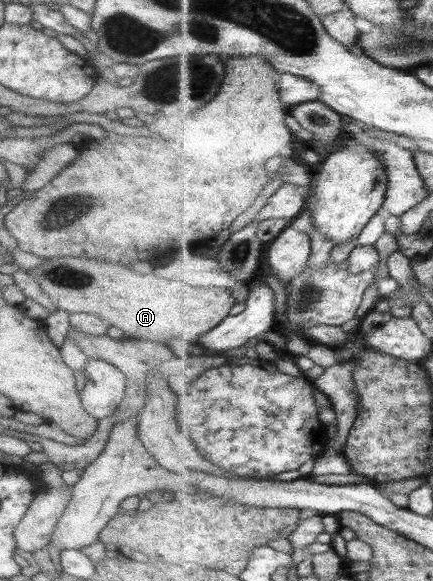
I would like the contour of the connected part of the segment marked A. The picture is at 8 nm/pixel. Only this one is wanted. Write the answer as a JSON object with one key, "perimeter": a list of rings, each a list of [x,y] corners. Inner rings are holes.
{"perimeter":[[[79,257],[45,258],[39,266],[27,270],[27,274],[34,279],[42,293],[49,297],[58,310],[70,313],[88,313],[99,317],[111,327],[123,332],[125,337],[141,340],[163,342],[179,347],[193,347],[201,336],[221,325],[237,300],[231,291],[221,287],[195,287],[181,285],[169,279],[161,279],[153,273],[137,275],[125,267],[111,265],[111,262],[93,261],[93,259],[79,259]]]}

